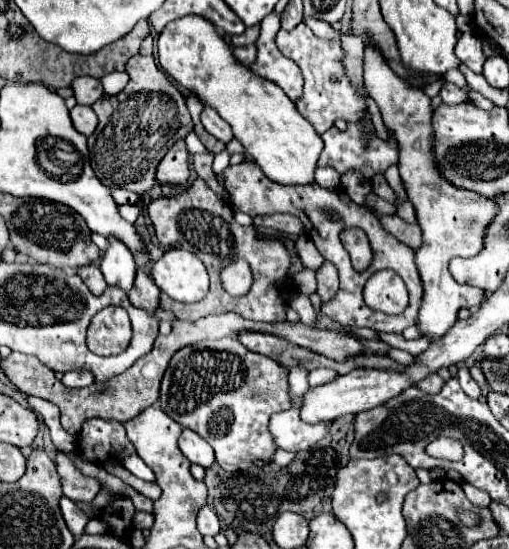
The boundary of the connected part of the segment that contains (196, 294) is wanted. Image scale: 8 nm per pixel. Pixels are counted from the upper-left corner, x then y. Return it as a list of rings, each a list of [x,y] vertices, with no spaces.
[[[168,249],[152,265],[154,283],[182,303],[200,301],[208,293],[208,273],[202,261],[184,249]]]

